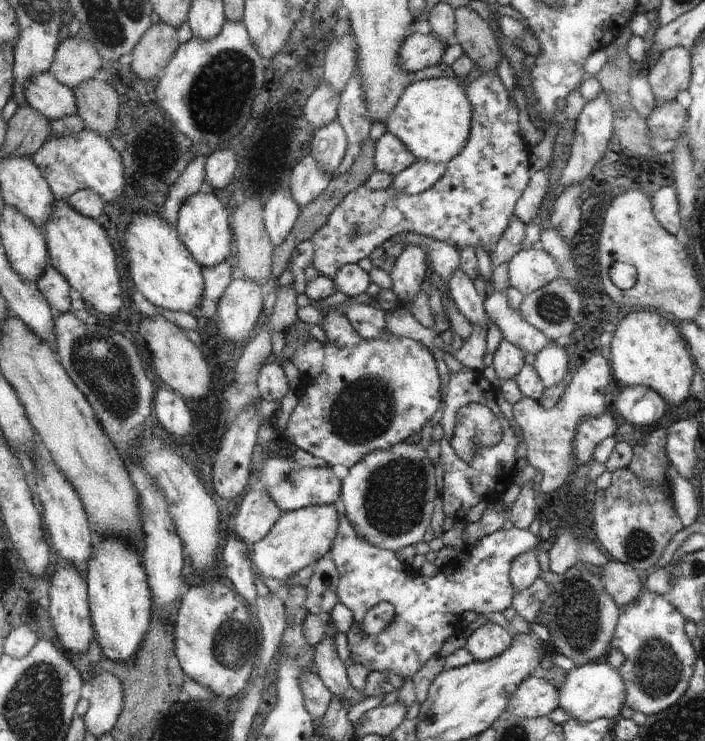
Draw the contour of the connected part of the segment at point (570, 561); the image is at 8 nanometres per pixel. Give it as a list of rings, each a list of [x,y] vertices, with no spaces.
[[[561,526],[559,536],[551,539],[551,548],[547,550],[547,554],[548,570],[555,574],[563,574],[577,562],[603,566],[610,561],[595,543],[585,544],[583,540],[577,540],[567,526]]]

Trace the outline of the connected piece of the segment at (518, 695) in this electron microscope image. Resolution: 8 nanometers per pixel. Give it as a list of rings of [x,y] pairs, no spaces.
[[[529,675],[511,694],[503,716],[537,718],[547,716],[557,708],[557,687],[545,678]]]

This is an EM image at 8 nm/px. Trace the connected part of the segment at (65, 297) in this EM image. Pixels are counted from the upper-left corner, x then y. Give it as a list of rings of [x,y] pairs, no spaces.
[[[49,266],[39,278],[37,286],[55,312],[65,314],[65,312],[73,310],[73,306],[71,306],[72,286],[57,268]]]

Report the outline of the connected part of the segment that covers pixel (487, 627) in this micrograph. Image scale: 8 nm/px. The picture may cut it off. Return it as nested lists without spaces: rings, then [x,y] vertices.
[[[486,622],[466,638],[464,649],[473,662],[483,662],[500,656],[510,647],[512,639],[513,636],[499,624]]]

